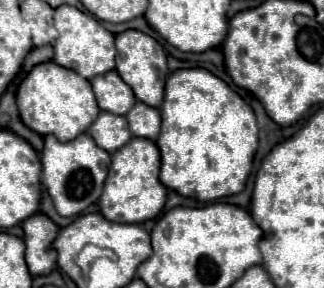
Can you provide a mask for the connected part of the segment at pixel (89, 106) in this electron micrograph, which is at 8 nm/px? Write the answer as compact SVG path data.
M43 62L37 64L27 78L19 84L17 90L17 106L19 116L27 128L33 132L47 136L57 136L59 142L69 142L77 138L77 134L83 134L89 130L89 126L95 122L97 114L101 112L89 80L81 78L73 70L65 70L63 66L57 66L55 62Z

